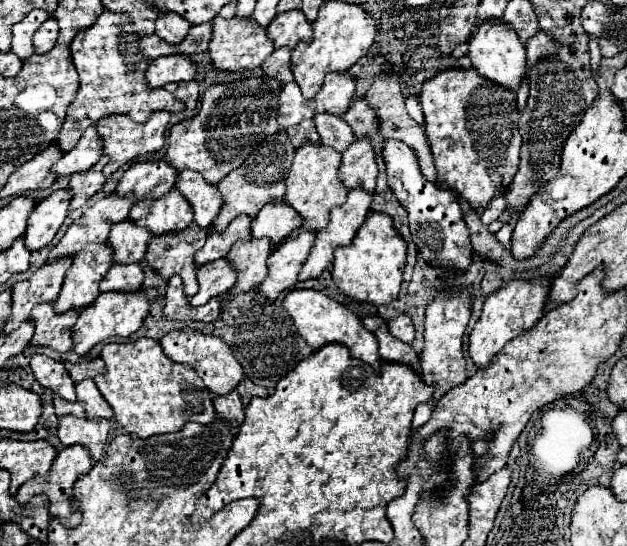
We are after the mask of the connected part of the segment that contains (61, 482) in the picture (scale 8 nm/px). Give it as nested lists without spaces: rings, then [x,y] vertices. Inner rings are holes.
[[[67,446],[67,448],[63,448],[63,450],[57,454],[57,458],[55,458],[55,462],[53,462],[53,466],[51,466],[51,472],[49,472],[47,476],[33,476],[31,480],[27,480],[27,482],[19,488],[17,500],[19,500],[21,504],[27,504],[33,494],[43,492],[43,494],[47,494],[47,498],[49,498],[49,512],[51,512],[51,516],[57,516],[65,526],[77,526],[77,524],[81,522],[81,512],[79,512],[77,500],[75,500],[75,496],[73,496],[73,484],[75,484],[75,480],[77,480],[81,474],[87,474],[87,470],[89,470],[93,464],[95,464],[95,462],[93,462],[93,458],[89,458],[89,450],[85,450],[85,446]]]

